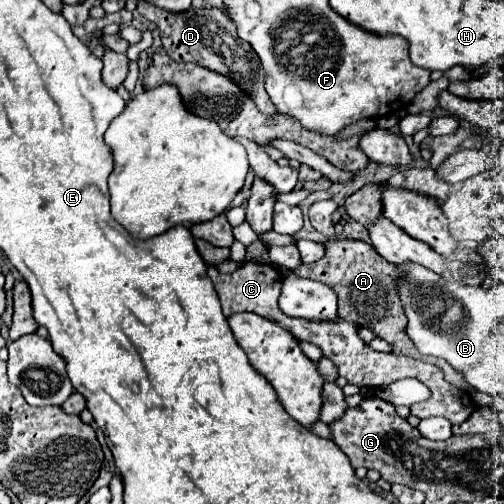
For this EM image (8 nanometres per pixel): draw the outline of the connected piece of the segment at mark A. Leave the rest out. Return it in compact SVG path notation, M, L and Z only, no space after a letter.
M330 240L326 242L326 248L328 252L324 260L318 260L314 264L304 264L294 272L298 276L312 278L334 288L334 292L338 294L338 316L340 318L352 320L364 328L370 328L380 338L390 342L396 354L422 358L422 354L416 350L412 340L404 334L408 320L406 320L404 306L398 296L398 282L402 278L398 268L392 264L386 264L386 276L384 276L384 258L368 242Z

